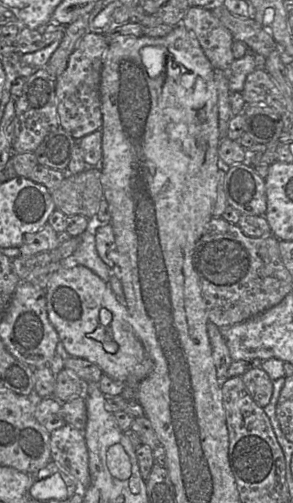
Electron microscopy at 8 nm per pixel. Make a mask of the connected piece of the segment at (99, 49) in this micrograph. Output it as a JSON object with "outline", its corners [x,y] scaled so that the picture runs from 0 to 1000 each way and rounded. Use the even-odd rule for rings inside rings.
{"outline":[[[297,64],[239,109],[225,137],[191,157],[191,213],[205,250],[256,278],[348,252],[341,165],[369,89],[355,70]]]}

